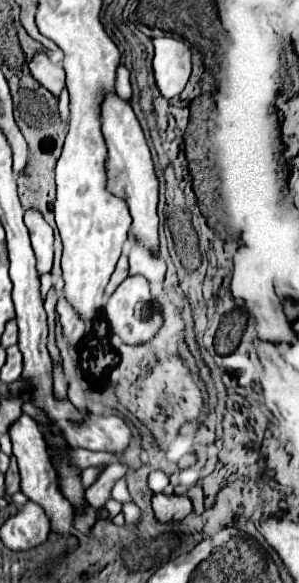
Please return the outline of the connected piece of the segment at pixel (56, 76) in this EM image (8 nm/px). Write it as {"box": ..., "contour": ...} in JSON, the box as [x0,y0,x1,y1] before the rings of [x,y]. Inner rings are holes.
{"box":[30,51,66,99],"contour":[[[36,51],[30,61],[30,73],[40,85],[44,85],[54,97],[60,99],[60,93],[66,89],[66,73],[64,67],[56,61],[52,61],[46,51]]]}

